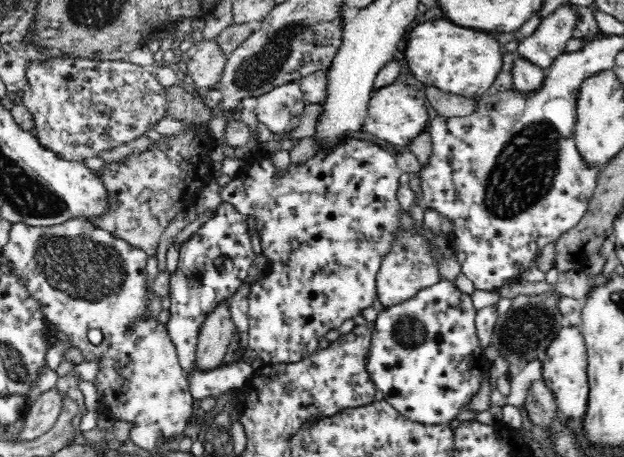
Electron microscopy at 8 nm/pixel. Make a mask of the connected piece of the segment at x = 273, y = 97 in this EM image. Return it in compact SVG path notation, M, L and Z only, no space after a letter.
M294 81L277 86L256 97L254 114L258 120L277 135L294 130L300 124L305 107L301 88Z

